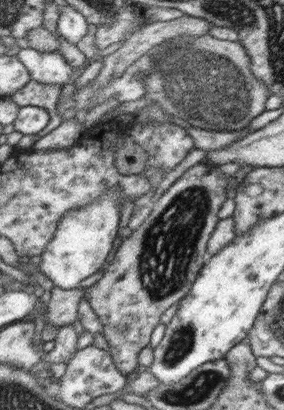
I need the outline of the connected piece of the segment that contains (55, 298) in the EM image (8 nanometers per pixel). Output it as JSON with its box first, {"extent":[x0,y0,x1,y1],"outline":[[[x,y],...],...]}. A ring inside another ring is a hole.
{"extent":[47,286,85,327],"outline":[[[54,286],[51,292],[51,300],[47,309],[47,323],[55,327],[63,327],[64,325],[72,325],[77,319],[77,310],[83,297],[85,297],[85,289],[73,288],[63,289]]]}

